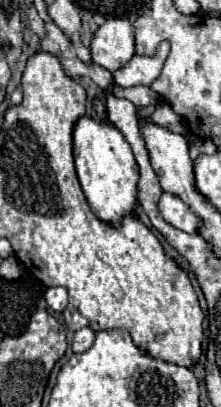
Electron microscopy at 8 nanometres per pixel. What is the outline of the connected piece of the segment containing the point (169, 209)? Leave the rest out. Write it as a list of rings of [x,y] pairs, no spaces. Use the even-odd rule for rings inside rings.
[[[162,193],[158,207],[160,207],[162,217],[172,227],[176,227],[180,231],[188,231],[188,233],[198,233],[200,219],[196,219],[196,215],[190,211],[190,207],[180,197],[176,197],[172,193]]]

